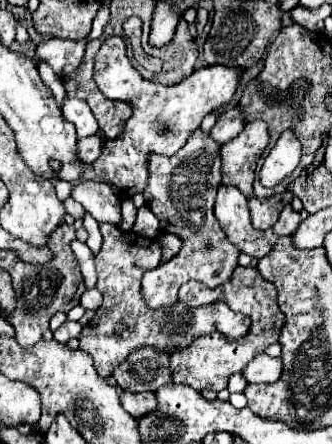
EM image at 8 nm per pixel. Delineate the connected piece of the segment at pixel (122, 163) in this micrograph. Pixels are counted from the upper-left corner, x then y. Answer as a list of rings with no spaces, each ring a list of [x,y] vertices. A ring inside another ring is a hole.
[[[108,37],[98,53],[94,55],[94,81],[100,93],[108,99],[128,101],[132,105],[132,115],[126,121],[122,133],[116,139],[106,139],[104,149],[94,161],[96,175],[108,183],[122,199],[142,193],[148,179],[148,159],[152,153],[174,155],[188,141],[188,137],[198,129],[202,117],[218,111],[222,105],[230,103],[236,85],[242,77],[242,69],[236,67],[202,67],[186,77],[178,85],[160,85],[146,81],[130,65],[126,57],[126,45],[122,37]]]

